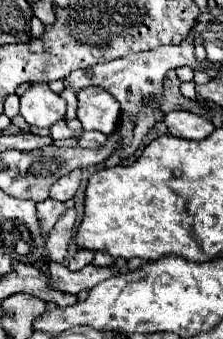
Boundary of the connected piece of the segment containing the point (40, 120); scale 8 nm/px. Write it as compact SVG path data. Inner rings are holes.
M34 83L20 97L20 115L28 125L52 127L56 121L64 119L66 101L54 93L46 83Z

